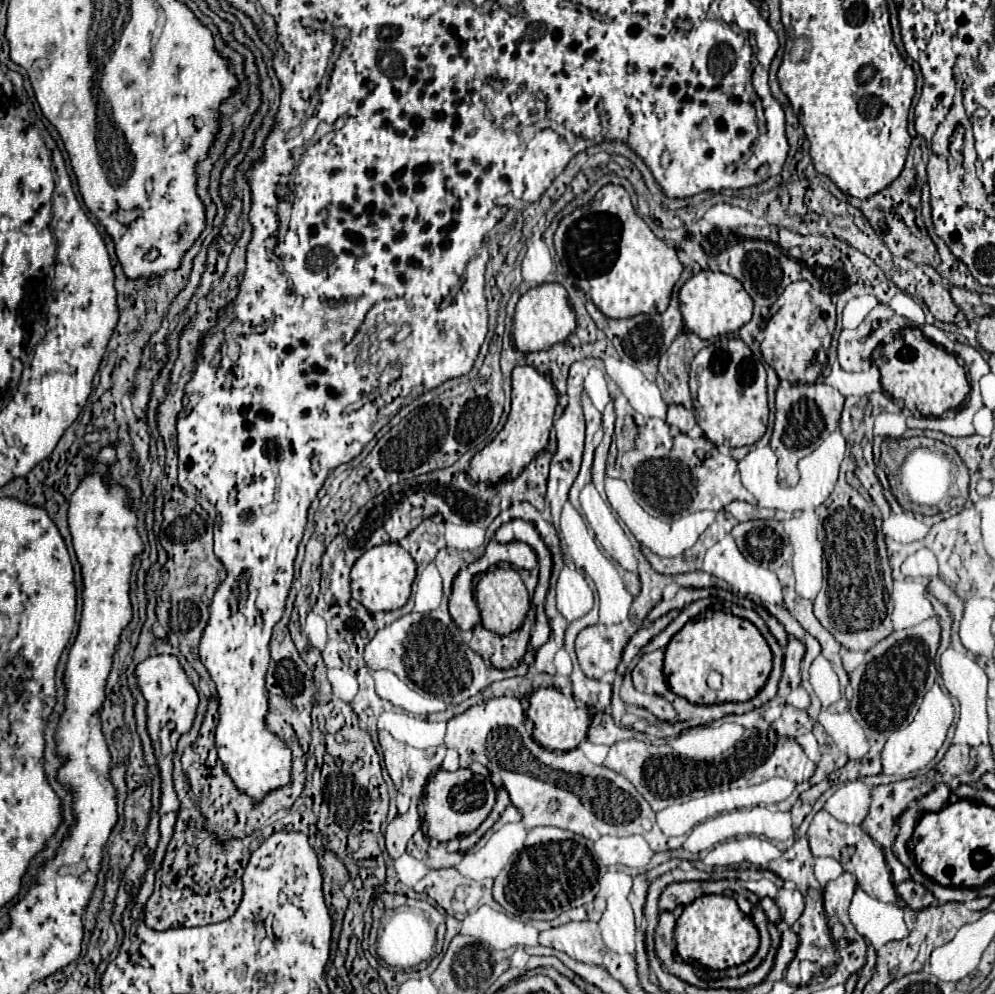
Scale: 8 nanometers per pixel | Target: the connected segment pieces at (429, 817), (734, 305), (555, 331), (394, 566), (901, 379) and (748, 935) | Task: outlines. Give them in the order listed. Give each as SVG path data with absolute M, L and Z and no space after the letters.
M438 769L424 789L424 821L428 823L428 837L436 841L450 841L472 833L492 811L496 789L488 777L472 773L470 769L458 769L454 773Z
M700 271L692 275L678 293L680 313L684 317L686 329L696 333L700 339L710 339L724 333L736 333L752 317L752 299L744 291L742 283L726 273Z
M542 283L520 295L514 313L514 343L522 353L544 351L564 341L576 329L576 315L568 303L568 293L560 283Z
M382 543L382 545L368 549L354 563L352 573L350 573L352 597L360 601L370 613L400 609L410 597L410 587L412 587L414 577L416 577L416 565L410 553L402 549L398 543Z
M904 327L894 341L884 343L874 363L880 369L882 389L902 401L910 413L918 413L922 417L940 417L946 411L956 409L970 393L964 367L958 365L956 357L946 353L944 347L928 341L918 327Z
M702 895L684 907L682 915L676 921L674 931L676 953L690 965L702 965L708 969L728 969L748 961L758 945L758 929L752 919L744 915L738 903L726 895Z

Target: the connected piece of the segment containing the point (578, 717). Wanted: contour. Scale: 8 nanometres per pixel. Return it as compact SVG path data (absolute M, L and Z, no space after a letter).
M540 687L536 691L532 691L532 695L528 697L528 711L526 715L532 719L534 723L534 739L550 749L550 751L570 751L570 749L576 749L580 741L586 739L586 731L588 731L588 725L590 725L590 717L588 717L588 709L574 701L572 697L564 695L562 691L554 689L554 687Z

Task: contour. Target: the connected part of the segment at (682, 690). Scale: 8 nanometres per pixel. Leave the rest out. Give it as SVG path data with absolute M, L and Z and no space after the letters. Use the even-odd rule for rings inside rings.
M714 613L712 617L698 617L690 619L666 645L664 649L664 677L670 685L670 689L688 699L690 703L724 703L724 701L748 701L752 699L768 679L768 673L772 671L772 651L768 649L768 643L762 643L762 633L746 619L730 615L730 613ZM710 671L718 671L722 675L722 691L712 691L706 685L706 677Z

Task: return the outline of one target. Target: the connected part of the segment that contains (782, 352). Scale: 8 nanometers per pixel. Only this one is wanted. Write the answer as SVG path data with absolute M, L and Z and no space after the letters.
M808 281L790 283L776 303L780 305L778 311L756 335L762 357L770 367L774 367L780 379L790 383L814 383L828 363L826 353L836 327L836 307L826 293L814 289Z

